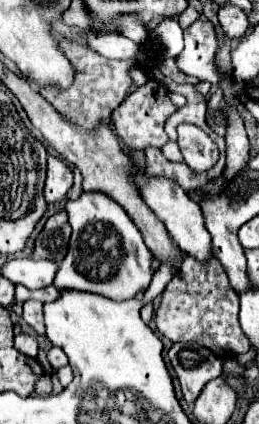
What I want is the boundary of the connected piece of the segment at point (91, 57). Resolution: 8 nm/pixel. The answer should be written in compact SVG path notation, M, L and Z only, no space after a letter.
M61 39L59 41L65 57L69 59L69 63L75 69L75 81L69 89L57 89L57 87L41 87L39 93L63 115L67 115L73 123L89 129L95 129L95 123L99 123L101 119L109 119L109 115L115 111L115 107L119 107L125 99L125 93L131 91L133 79L129 75L129 69L139 67L139 65L147 65L153 61L145 61L145 63L137 63L137 61L109 61L101 55L97 55L95 51L87 49L85 45L77 43L77 41L69 41L69 39Z

